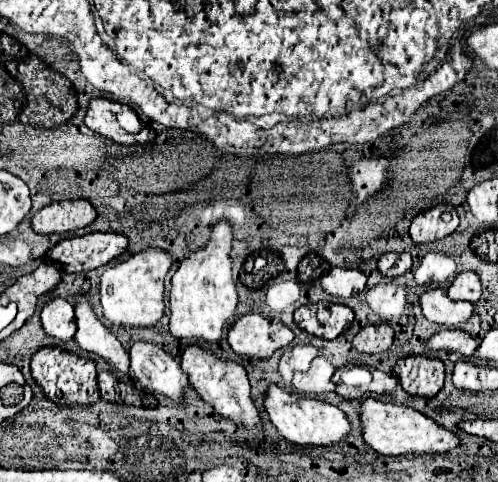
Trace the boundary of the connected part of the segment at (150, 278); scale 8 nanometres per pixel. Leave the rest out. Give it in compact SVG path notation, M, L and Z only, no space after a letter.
M146 248L108 268L100 280L104 320L122 326L154 326L164 314L164 278L170 266L172 258L168 252Z

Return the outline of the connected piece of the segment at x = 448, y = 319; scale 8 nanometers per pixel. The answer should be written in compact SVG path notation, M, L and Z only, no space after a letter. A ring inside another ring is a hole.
M444 288L426 290L420 296L420 306L426 320L442 324L446 328L456 328L458 324L470 320L472 316L472 304L464 300L462 302L450 300Z

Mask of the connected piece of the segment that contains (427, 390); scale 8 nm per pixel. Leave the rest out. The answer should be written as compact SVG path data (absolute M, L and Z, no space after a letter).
M406 356L396 362L394 374L400 378L408 394L432 398L442 388L444 364L438 358Z

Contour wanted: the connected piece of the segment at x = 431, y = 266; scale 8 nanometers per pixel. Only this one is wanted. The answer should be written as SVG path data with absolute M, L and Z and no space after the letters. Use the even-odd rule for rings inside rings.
M428 252L422 256L420 266L414 272L418 284L446 282L456 276L456 262L442 252Z

